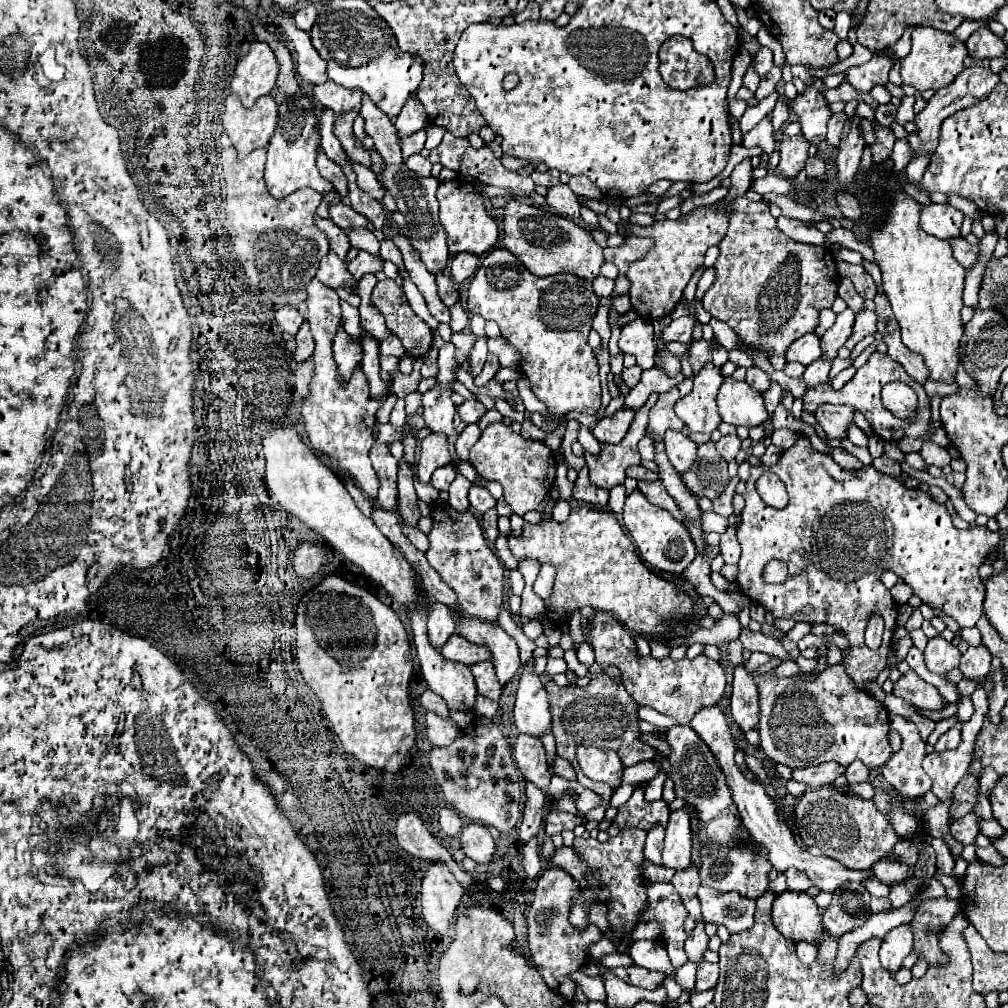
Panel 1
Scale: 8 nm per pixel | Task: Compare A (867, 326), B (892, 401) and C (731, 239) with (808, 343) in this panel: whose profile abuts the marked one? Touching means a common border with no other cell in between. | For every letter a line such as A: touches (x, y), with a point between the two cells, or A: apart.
A: apart
B: apart
C: touches (797, 338)

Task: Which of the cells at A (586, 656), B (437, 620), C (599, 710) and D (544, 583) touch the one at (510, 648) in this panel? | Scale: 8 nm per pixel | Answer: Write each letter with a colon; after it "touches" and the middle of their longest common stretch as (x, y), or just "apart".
A: apart
B: touches (453, 620)
C: apart
D: apart

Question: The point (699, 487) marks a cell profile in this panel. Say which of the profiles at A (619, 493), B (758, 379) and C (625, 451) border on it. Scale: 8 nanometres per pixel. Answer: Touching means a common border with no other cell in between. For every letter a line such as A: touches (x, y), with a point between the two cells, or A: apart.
A: apart
B: apart
C: apart

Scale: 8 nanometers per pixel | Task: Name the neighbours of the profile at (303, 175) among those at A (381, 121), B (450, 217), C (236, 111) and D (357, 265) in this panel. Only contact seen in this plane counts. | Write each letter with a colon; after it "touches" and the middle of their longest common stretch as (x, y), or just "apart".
A: apart
B: apart
C: touches (275, 127)
D: apart

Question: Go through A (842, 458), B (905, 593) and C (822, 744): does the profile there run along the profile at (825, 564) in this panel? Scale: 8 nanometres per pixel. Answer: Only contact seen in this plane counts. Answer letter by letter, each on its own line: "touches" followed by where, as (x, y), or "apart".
A: touches (842, 466)
B: touches (893, 599)
C: touches (850, 678)

